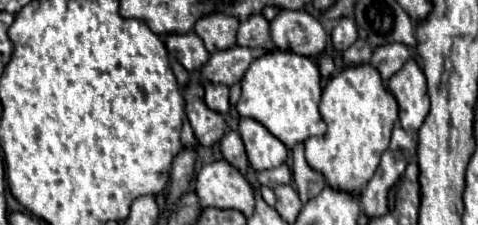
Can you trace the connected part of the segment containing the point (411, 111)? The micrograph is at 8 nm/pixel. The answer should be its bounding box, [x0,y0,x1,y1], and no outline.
[389,59,429,133]

